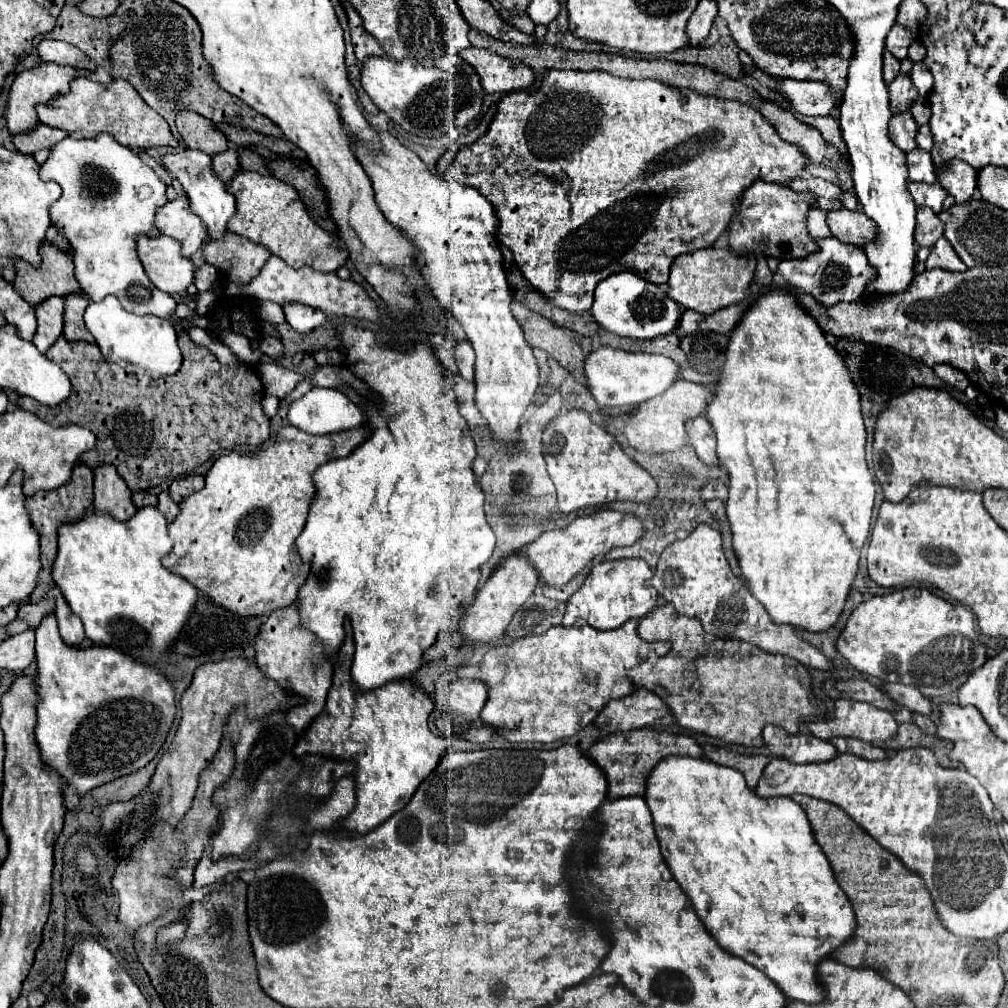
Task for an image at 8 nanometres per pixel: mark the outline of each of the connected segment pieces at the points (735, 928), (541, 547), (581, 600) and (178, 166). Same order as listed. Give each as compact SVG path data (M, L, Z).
M671 755L671 759L665 759L663 763L655 765L655 771L647 779L647 791L645 791L643 799L645 799L647 807L651 809L653 823L655 823L655 833L657 833L657 839L661 843L661 853L663 853L675 881L689 895L697 915L703 919L707 931L717 939L717 943L723 949L727 949L727 953L731 953L739 959L745 959L745 963L757 967L767 977L771 977L771 981L775 981L781 987L785 997L795 999L795 1001L803 1001L803 1003L819 1003L821 999L825 999L823 997L825 991L817 983L817 971L815 971L817 963L821 959L829 957L831 951L841 947L851 937L851 931L855 931L855 915L853 915L853 909L851 909L851 903L849 903L847 895L835 883L835 877L833 877L833 871L831 871L831 865L829 865L827 857L823 855L821 847L815 843L815 837L813 837L813 831L809 827L805 811L795 801L791 801L789 797L767 797L767 799L763 799L763 797L755 795L747 787L741 771L735 771L731 767L725 767L725 765L717 765L709 759L695 759L695 757L681 757L681 755L679 757Z
M595 511L585 517L577 517L565 529L547 531L537 537L533 543L525 547L527 557L537 565L539 577L545 585L561 587L571 581L587 563L597 557L605 555L615 547L629 547L643 537L643 523L633 513L619 513L619 511Z
M619 559L603 561L591 569L577 593L567 601L563 625L573 625L577 619L585 619L599 631L621 627L629 619L641 619L657 605L657 591L649 585L653 577L651 567L643 559Z
M185 149L179 153L163 155L161 165L167 169L167 173L173 179L177 179L181 183L181 187L189 199L191 211L203 219L203 223L209 229L211 239L221 239L227 233L227 221L235 215L235 197L231 193L227 193L225 185L215 177L215 173L211 169L211 157L197 149Z

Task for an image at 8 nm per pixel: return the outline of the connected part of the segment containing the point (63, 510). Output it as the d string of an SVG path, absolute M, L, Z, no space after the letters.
M83 463L73 467L71 481L65 483L65 487L59 487L55 491L37 491L35 495L25 499L25 507L31 515L33 527L37 529L37 533L41 537L41 565L43 565L39 571L39 577L37 577L37 587L33 589L31 599L29 599L31 603L39 603L45 597L45 591L55 587L53 577L51 577L51 567L57 557L57 527L65 521L83 517L87 513L87 509L91 507L91 503L93 503L93 471Z

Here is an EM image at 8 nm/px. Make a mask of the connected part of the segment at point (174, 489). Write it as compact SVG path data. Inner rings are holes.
M187 475L181 479L175 479L169 485L169 495L173 497L175 503L181 503L183 499L187 499L191 493L199 491L205 485L205 479L201 475Z

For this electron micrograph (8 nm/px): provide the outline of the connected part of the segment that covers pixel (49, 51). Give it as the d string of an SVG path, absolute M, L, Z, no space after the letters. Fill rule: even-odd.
M43 39L37 45L37 53L39 53L39 61L51 61L51 63L57 63L57 65L81 63L89 71L95 71L95 63L89 61L85 53L81 53L75 45L69 45L69 43L63 43L63 41Z

